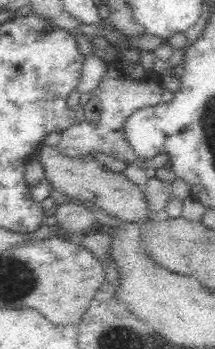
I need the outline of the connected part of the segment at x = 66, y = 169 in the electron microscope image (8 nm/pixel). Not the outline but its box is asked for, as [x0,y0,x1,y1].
[37,145,157,224]

